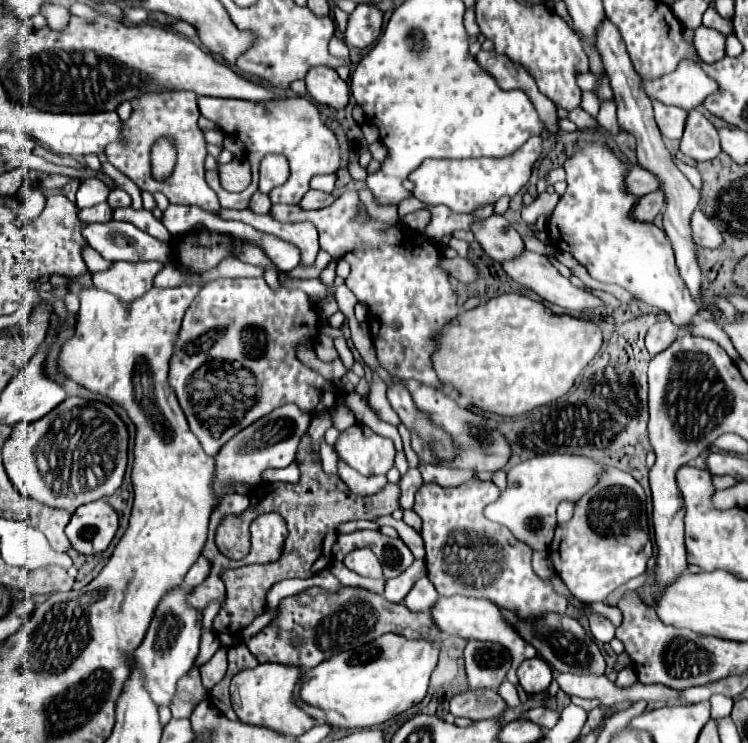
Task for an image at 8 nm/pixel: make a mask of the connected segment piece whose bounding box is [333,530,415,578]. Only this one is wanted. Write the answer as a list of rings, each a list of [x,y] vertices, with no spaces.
[[[357,530],[351,534],[339,534],[333,546],[333,558],[336,561],[343,561],[351,550],[361,546],[375,552],[379,562],[383,564],[385,578],[395,578],[403,574],[415,560],[411,550],[405,546],[401,538],[389,538],[373,530]]]

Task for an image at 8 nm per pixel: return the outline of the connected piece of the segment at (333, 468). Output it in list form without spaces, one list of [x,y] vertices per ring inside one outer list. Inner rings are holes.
[[[321,442],[321,458],[323,458],[323,470],[327,474],[337,476],[337,454],[331,446],[327,446],[325,442]]]

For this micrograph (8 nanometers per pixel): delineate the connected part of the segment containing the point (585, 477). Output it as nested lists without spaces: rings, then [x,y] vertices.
[[[543,454],[539,458],[525,460],[507,472],[507,488],[501,496],[487,506],[485,518],[507,526],[515,538],[521,538],[531,550],[545,550],[551,544],[553,530],[557,526],[555,508],[561,500],[579,500],[597,482],[597,474],[605,466],[573,454]]]

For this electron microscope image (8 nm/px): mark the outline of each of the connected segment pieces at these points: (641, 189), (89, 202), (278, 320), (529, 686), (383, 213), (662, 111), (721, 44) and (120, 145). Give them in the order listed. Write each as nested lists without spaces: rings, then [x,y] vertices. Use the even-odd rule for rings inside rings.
[[[631,166],[629,174],[627,174],[627,190],[635,196],[645,196],[649,192],[659,190],[661,182],[655,174],[651,174],[649,170],[643,170],[641,166]]]
[[[83,178],[77,190],[77,206],[95,206],[103,202],[103,182],[97,178]]]
[[[219,278],[209,282],[199,292],[183,318],[183,326],[175,342],[169,384],[179,398],[191,432],[199,438],[203,450],[209,456],[219,454],[221,446],[225,446],[235,434],[279,406],[293,402],[309,414],[333,408],[333,402],[337,402],[337,390],[333,382],[325,380],[297,358],[299,346],[313,346],[317,324],[319,314],[305,292],[291,290],[283,284],[279,290],[271,290],[263,278]]]
[[[535,656],[535,658],[519,664],[517,678],[527,694],[539,694],[549,688],[551,680],[553,680],[553,670],[543,658]]]
[[[361,190],[359,192],[359,198],[361,202],[365,204],[367,208],[367,214],[375,220],[381,220],[381,222],[387,222],[387,224],[395,224],[399,222],[399,216],[397,216],[397,208],[395,206],[379,206],[379,202],[375,202],[375,196],[371,196],[371,190]]]
[[[653,100],[653,110],[655,110],[655,122],[661,130],[663,136],[679,140],[685,128],[685,116],[687,112],[675,106],[665,106],[663,102],[655,102]]]
[[[699,26],[695,30],[695,50],[697,50],[697,56],[705,62],[705,64],[711,64],[711,62],[717,62],[725,56],[725,36],[713,28],[705,28],[705,26]]]
[[[193,92],[143,94],[141,98],[135,98],[131,104],[133,104],[133,114],[127,122],[123,122],[123,141],[107,146],[107,152],[105,152],[107,160],[111,160],[111,164],[115,164],[117,170],[129,176],[140,189],[163,192],[171,204],[189,204],[189,206],[203,208],[211,214],[217,214],[221,210],[217,202],[217,194],[205,182],[203,160],[207,156],[207,150],[205,150],[203,132],[197,126],[197,120],[199,120],[197,96]],[[155,132],[163,132],[163,136],[169,138],[177,150],[177,164],[171,176],[161,182],[151,176],[153,174],[151,148],[155,144]]]

